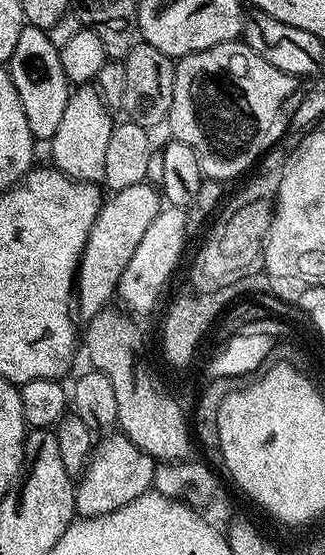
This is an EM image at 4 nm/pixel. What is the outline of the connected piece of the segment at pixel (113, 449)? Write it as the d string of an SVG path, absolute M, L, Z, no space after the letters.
M120 431L110 432L102 437L105 438L94 449L92 446L87 457L89 466L86 467L81 481L79 477L73 491L78 518L107 515L111 511L139 499L139 495L150 492L153 483L155 468L153 458L148 457L139 447L135 447L135 443L131 443L131 439L127 439Z

